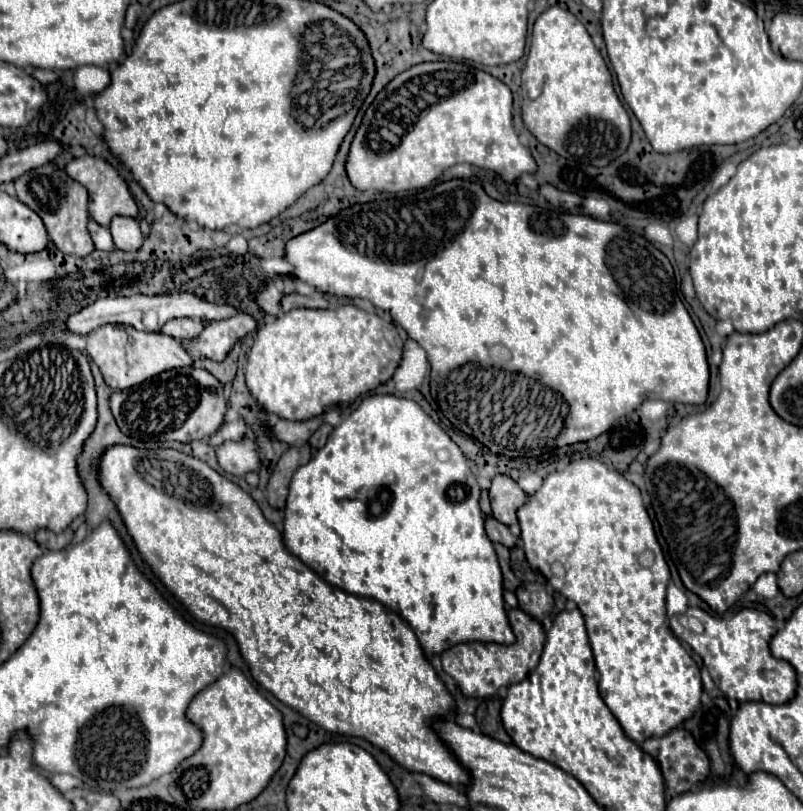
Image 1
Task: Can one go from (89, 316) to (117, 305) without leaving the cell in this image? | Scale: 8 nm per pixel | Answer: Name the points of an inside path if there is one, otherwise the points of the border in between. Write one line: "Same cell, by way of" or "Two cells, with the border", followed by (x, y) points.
Same cell, by way of (103, 311)

